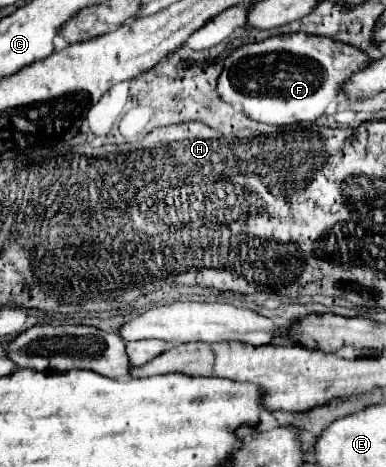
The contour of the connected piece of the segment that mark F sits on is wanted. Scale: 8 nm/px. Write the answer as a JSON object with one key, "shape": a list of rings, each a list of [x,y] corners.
{"shape":[[[278,34],[272,38],[266,38],[262,42],[250,42],[234,50],[224,60],[224,70],[218,76],[216,92],[220,100],[236,106],[240,104],[242,112],[250,116],[252,120],[272,124],[272,126],[288,126],[296,122],[314,122],[322,116],[324,108],[330,102],[336,102],[340,96],[340,84],[350,78],[354,72],[362,70],[368,64],[366,56],[342,42],[336,42],[332,38],[322,36],[308,36],[308,34]]]}

